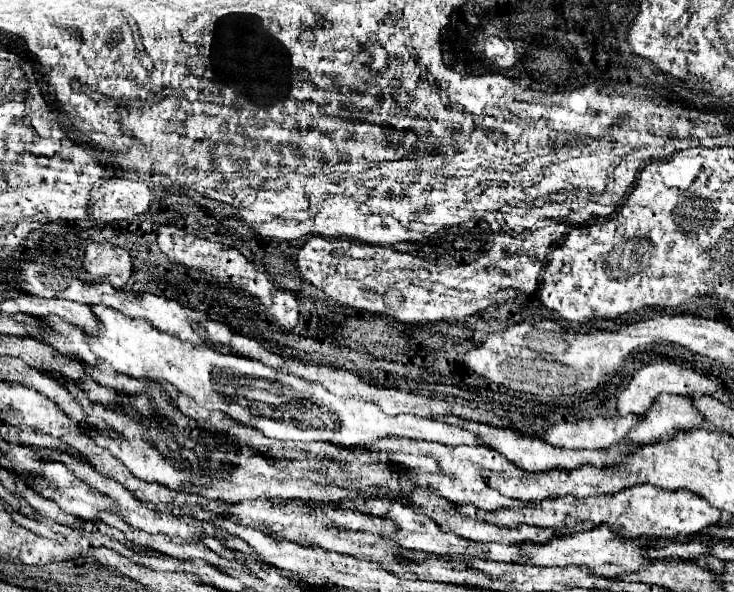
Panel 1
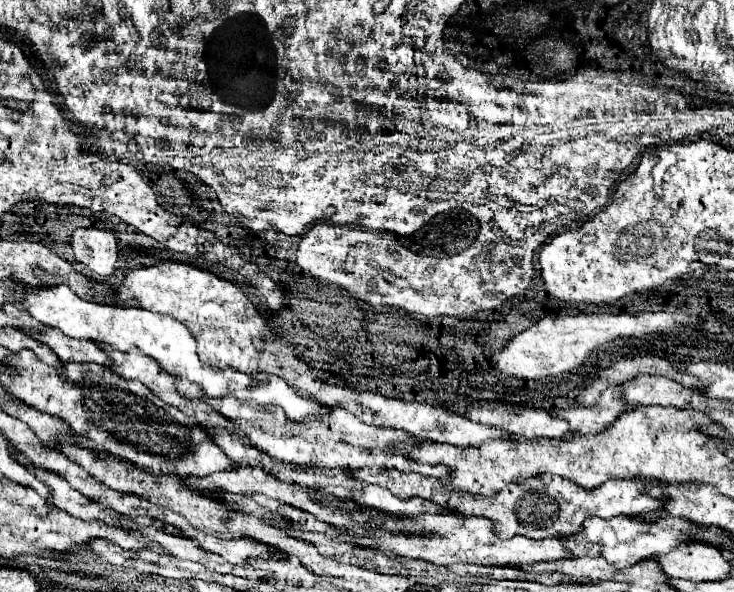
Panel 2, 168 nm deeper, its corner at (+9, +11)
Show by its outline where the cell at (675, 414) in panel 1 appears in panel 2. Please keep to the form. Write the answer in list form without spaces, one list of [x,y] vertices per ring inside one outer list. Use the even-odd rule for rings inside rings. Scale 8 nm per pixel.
[[[618,385],[608,387],[594,405],[572,405],[568,409],[554,409],[552,413],[560,419],[564,417],[572,433],[580,433],[580,435],[598,433],[600,429],[606,429],[624,409],[628,409],[628,405],[620,401],[618,389],[620,389]]]

